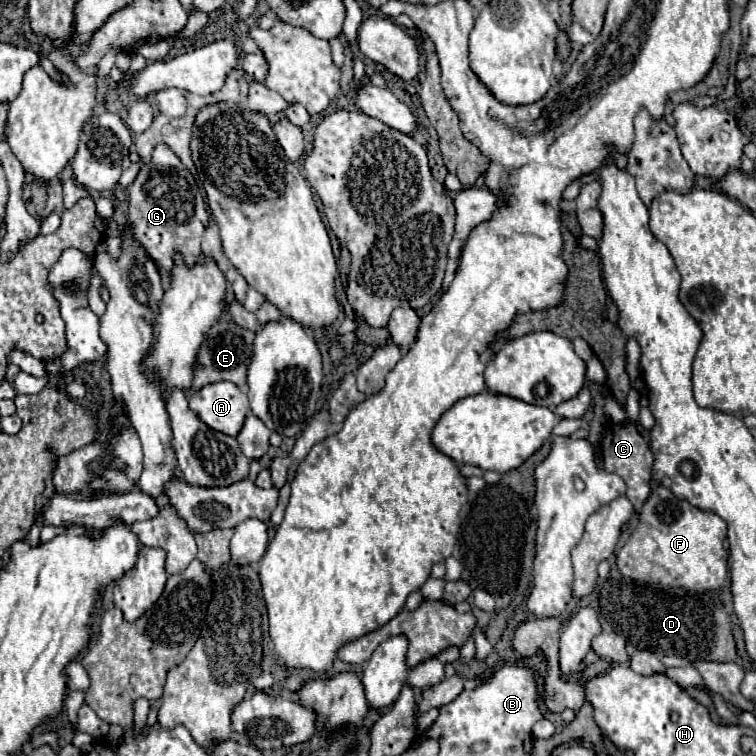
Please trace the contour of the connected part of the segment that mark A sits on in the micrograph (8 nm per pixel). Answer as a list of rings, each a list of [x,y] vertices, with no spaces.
[[[215,382],[187,394],[189,408],[213,430],[237,436],[249,414],[247,394],[233,382]]]

